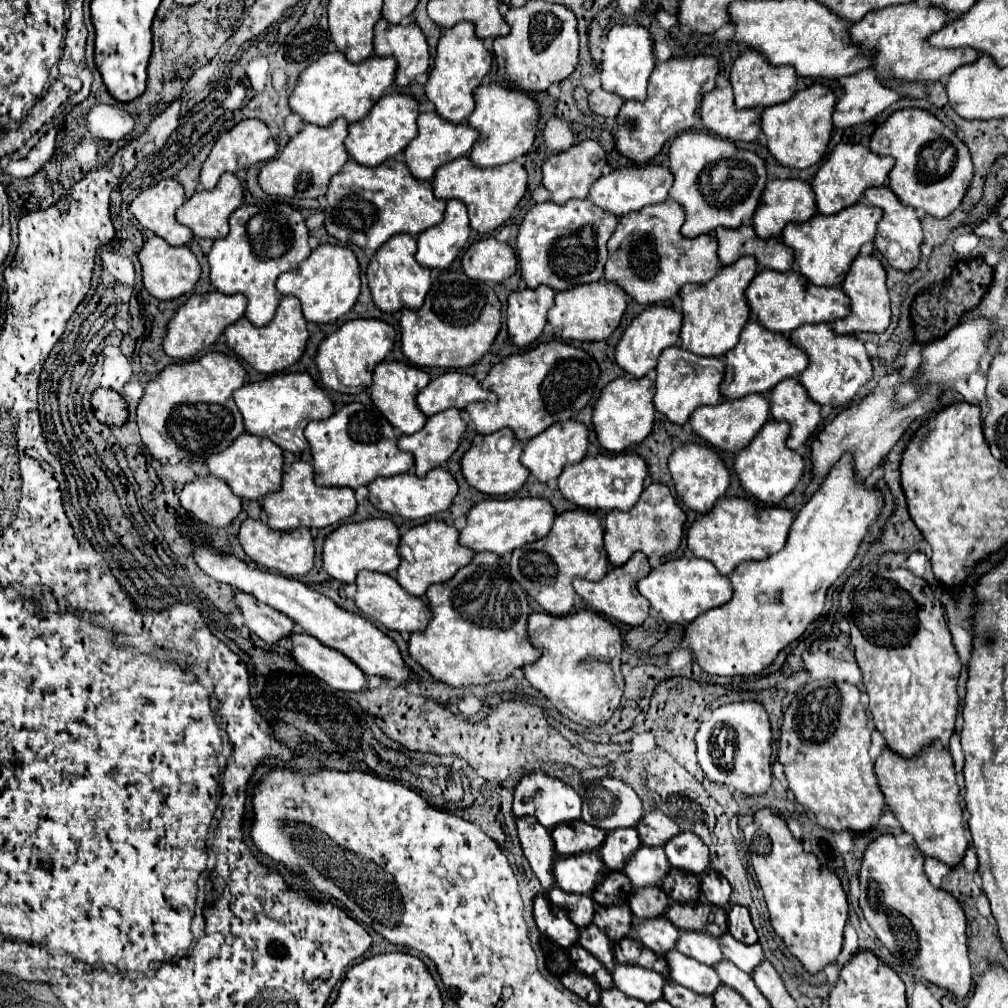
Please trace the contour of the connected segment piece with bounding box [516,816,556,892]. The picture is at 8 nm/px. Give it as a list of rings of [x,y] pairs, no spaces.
[[[532,816],[518,818],[516,824],[524,856],[538,876],[544,892],[552,890],[556,886],[556,882],[552,882],[552,858],[556,858],[556,848],[550,840],[550,832],[544,830],[544,826],[540,826]]]

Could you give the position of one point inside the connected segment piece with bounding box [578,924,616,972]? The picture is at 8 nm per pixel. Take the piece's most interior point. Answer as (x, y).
(592, 939)

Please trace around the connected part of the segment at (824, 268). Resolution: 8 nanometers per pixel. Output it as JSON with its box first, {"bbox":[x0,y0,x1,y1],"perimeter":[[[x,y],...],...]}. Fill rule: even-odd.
{"bbox":[782,202,882,286],"perimeter":[[[858,202],[840,210],[840,214],[814,214],[808,222],[788,224],[782,232],[782,242],[794,250],[798,272],[818,286],[842,286],[852,260],[858,256],[860,246],[874,240],[876,224],[882,218],[882,210],[870,204]]]}

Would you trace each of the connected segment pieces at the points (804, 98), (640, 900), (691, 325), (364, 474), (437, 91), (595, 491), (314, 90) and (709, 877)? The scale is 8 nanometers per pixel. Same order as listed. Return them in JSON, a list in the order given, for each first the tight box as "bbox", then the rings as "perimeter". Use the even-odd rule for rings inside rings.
[{"bbox":[762,84,836,168],"perimeter":[[[812,84],[794,94],[792,100],[776,106],[768,106],[762,112],[762,132],[768,138],[768,152],[776,162],[788,168],[810,168],[820,162],[826,152],[830,134],[832,134],[832,112],[836,96],[830,88]]]},{"bbox":[630,888,670,918],"perimeter":[[[642,888],[630,896],[630,908],[636,918],[664,916],[668,906],[670,900],[660,888]]]},{"bbox":[680,256,756,356],"perimeter":[[[744,256],[734,264],[722,266],[718,276],[706,284],[686,284],[680,290],[682,298],[682,348],[698,356],[722,356],[736,346],[744,324],[750,320],[750,308],[744,300],[744,290],[756,276],[756,260]]]},{"bbox":[306,402,414,488],"perimeter":[[[352,402],[342,406],[338,412],[334,412],[330,418],[326,420],[314,420],[306,426],[306,440],[310,444],[310,452],[312,452],[312,464],[314,464],[314,482],[318,486],[350,486],[350,488],[358,488],[362,484],[372,482],[378,476],[396,476],[402,472],[408,472],[414,466],[414,456],[408,452],[398,450],[396,446],[396,430],[392,430],[390,422],[372,406],[372,404],[360,404],[360,402]]]},{"bbox":[426,22,492,124],"perimeter":[[[460,22],[444,30],[442,38],[438,40],[434,68],[428,74],[426,82],[426,96],[436,106],[436,114],[454,124],[464,122],[474,108],[472,92],[480,84],[480,80],[488,74],[490,66],[492,66],[492,54],[484,48],[482,40],[476,38],[474,26],[470,22]]]},{"bbox":[558,454,648,512],"perimeter":[[[598,454],[586,456],[578,464],[570,464],[558,478],[560,494],[582,510],[590,512],[612,512],[630,510],[644,490],[644,478],[648,476],[646,462],[634,454]]]},{"bbox":[288,52,396,126],"perimeter":[[[328,52],[320,56],[312,66],[308,66],[296,80],[294,90],[288,98],[290,110],[302,118],[306,124],[328,126],[336,118],[346,118],[348,122],[358,122],[368,114],[368,110],[378,102],[384,90],[394,82],[396,60],[370,56],[360,64],[346,60],[342,52]]]},{"bbox":[700,870,730,908],"perimeter":[[[710,870],[700,878],[700,882],[702,882],[702,894],[710,904],[722,906],[722,908],[730,906],[730,884],[724,876]]]}]

